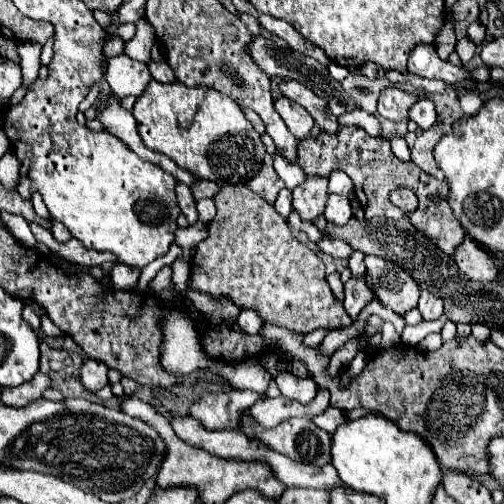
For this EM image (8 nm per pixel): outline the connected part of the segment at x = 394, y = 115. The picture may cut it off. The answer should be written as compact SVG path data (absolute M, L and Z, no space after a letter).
M389 86L381 92L379 96L379 104L377 104L377 112L383 118L389 118L393 122L399 120L407 120L407 112L409 112L409 104L413 104L413 100L417 100L415 94L403 92L395 86Z

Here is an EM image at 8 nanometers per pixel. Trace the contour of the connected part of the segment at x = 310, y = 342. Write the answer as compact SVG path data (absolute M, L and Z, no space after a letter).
M318 328L305 335L304 344L310 347L317 346L329 332L330 330L327 330L327 328Z

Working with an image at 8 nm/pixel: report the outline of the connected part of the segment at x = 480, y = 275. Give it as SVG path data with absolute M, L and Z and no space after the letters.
M465 236L465 240L455 248L453 258L459 264L459 270L469 276L469 280L495 280L497 276L497 268L495 262L491 260L491 256L469 236Z

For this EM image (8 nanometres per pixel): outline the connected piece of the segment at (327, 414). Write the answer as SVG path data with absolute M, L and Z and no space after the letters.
M329 406L321 416L315 416L315 418L313 418L313 422L315 422L319 428L327 430L329 434L335 432L335 428L337 428L339 424L343 424L345 420L347 420L347 414L341 412L337 406Z

